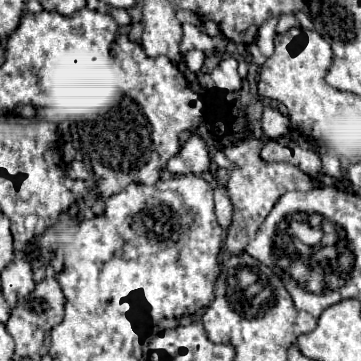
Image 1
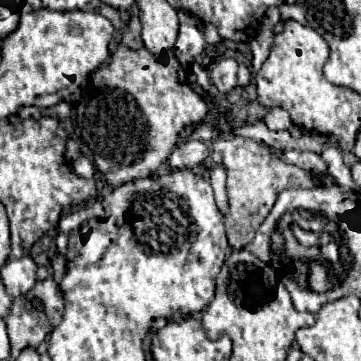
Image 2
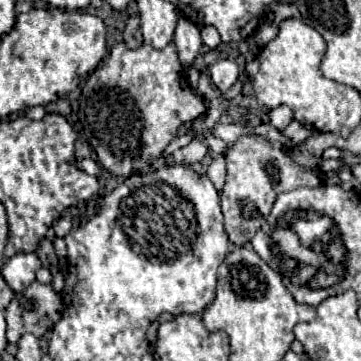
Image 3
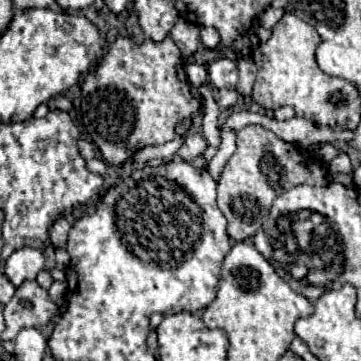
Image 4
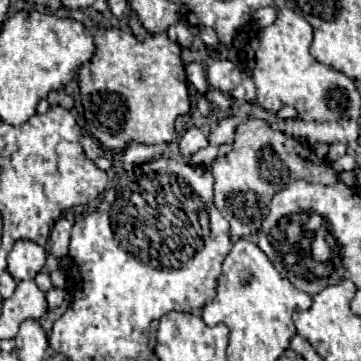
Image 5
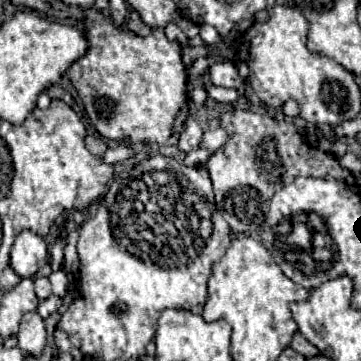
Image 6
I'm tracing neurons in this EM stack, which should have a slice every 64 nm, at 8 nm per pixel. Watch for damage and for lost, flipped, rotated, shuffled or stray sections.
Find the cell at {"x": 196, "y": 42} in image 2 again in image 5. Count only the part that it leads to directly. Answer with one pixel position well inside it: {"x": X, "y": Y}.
{"x": 178, "y": 33}

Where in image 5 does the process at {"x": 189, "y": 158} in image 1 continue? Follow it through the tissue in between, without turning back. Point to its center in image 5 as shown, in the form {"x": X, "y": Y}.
{"x": 194, "y": 139}

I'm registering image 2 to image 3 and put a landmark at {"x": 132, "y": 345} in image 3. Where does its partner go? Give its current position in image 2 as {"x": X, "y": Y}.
{"x": 132, "y": 345}

